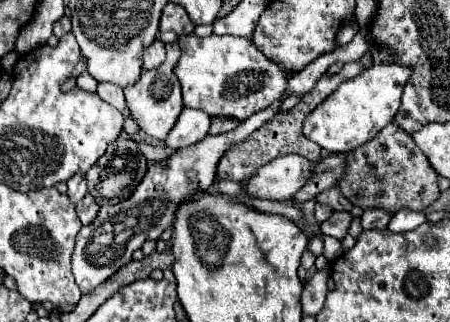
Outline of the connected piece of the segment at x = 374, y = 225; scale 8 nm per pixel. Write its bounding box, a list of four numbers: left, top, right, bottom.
[361,209,391,229]

